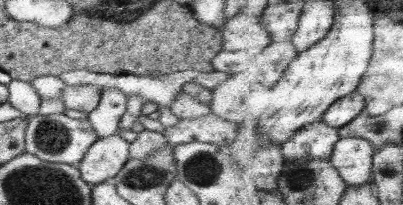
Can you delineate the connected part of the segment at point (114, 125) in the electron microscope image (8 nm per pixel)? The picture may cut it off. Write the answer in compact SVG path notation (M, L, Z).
M106 86L96 110L87 115L98 137L108 137L118 133L119 123L127 107L127 95L121 89Z

